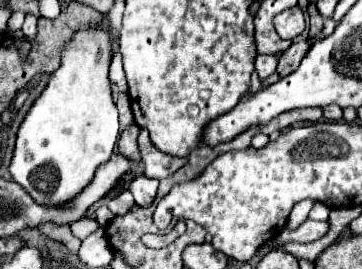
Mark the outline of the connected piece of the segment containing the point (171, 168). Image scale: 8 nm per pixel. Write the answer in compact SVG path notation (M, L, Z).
M140 130L138 146L140 146L140 156L142 156L142 168L148 178L158 178L158 180L168 178L186 164L186 160L168 156L160 152L158 148L154 148L154 144L148 138L148 130Z

